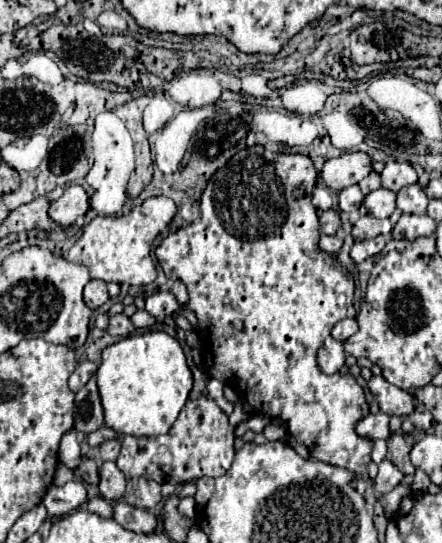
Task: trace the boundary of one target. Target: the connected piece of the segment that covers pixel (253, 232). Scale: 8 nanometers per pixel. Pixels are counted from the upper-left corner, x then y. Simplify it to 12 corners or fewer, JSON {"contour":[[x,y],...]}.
{"contour":[[240,150],[162,238],[204,368],[368,480],[316,352],[354,296],[308,156]]}

